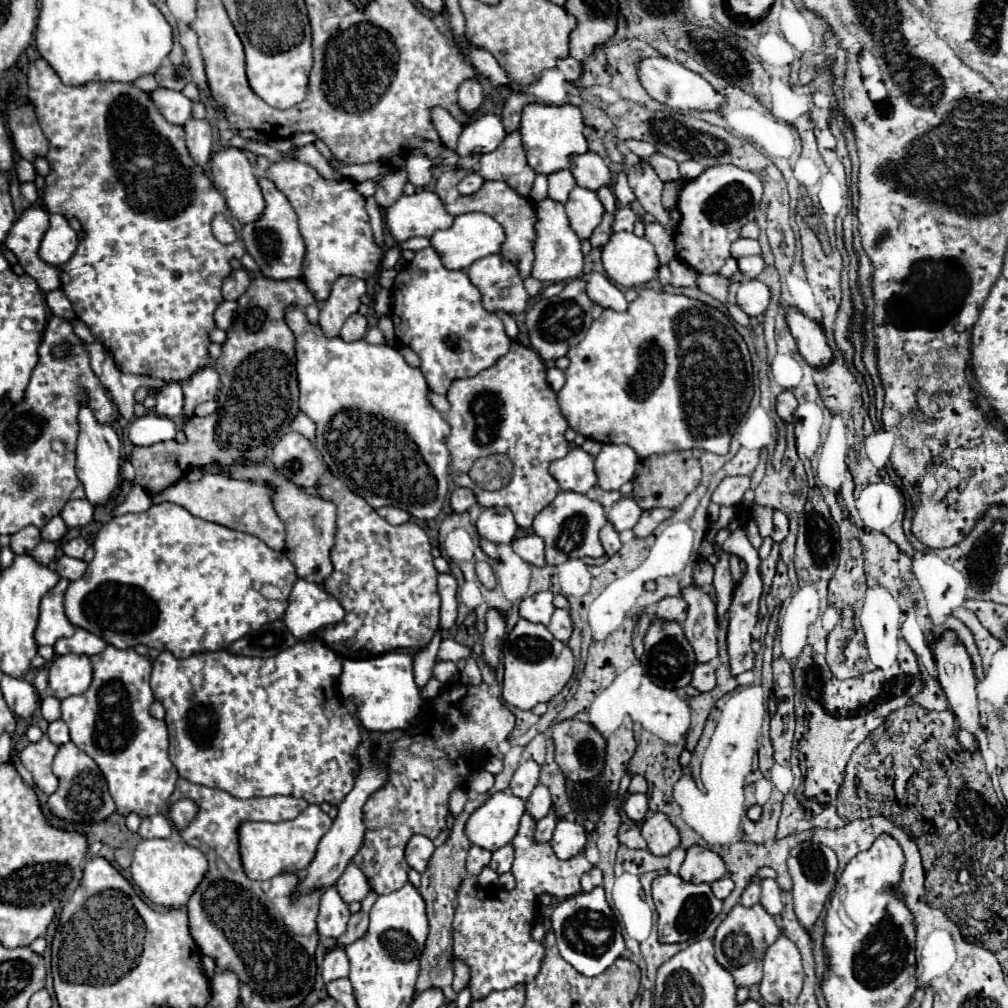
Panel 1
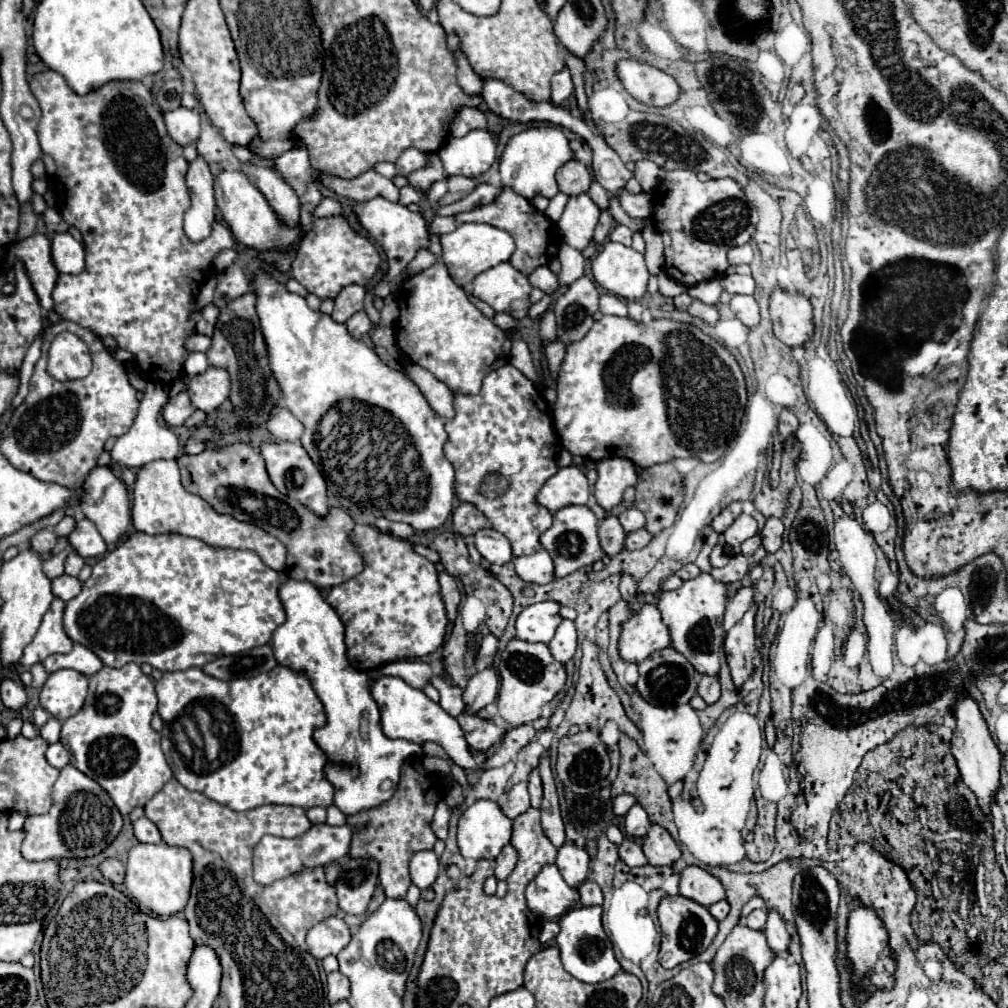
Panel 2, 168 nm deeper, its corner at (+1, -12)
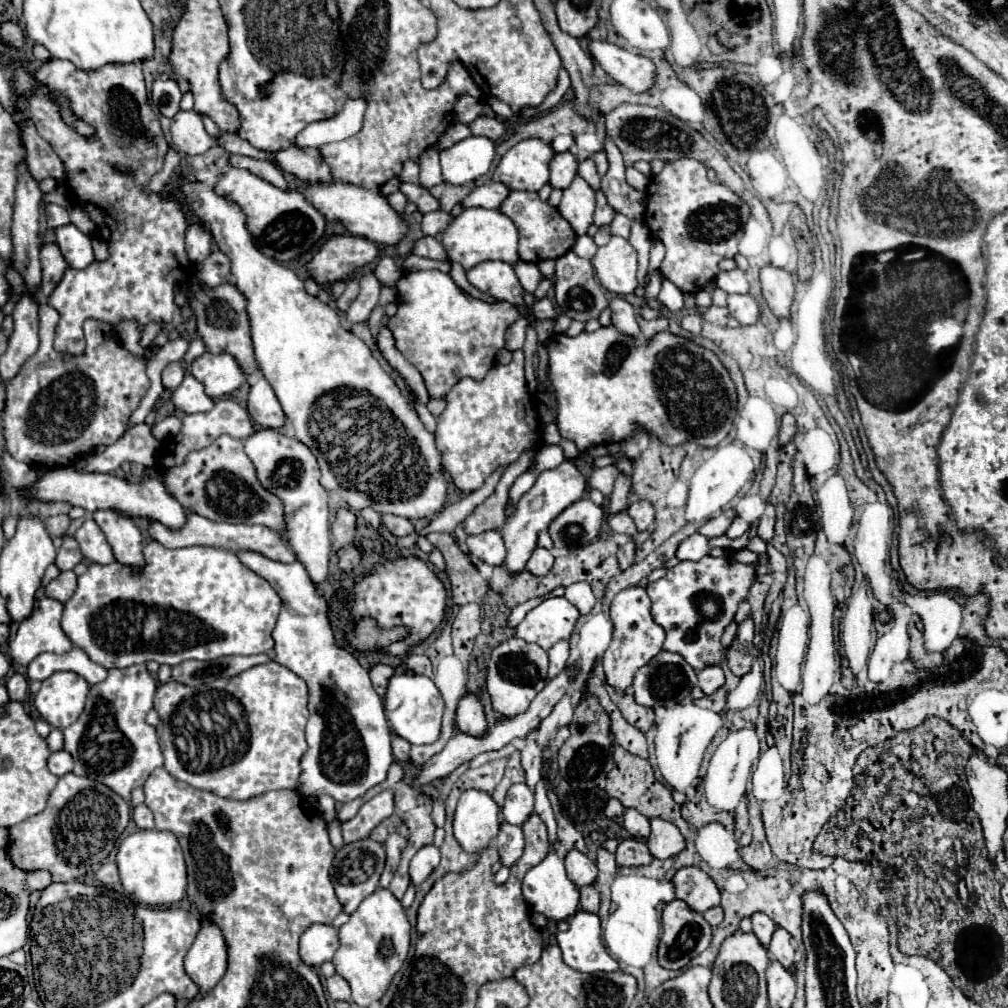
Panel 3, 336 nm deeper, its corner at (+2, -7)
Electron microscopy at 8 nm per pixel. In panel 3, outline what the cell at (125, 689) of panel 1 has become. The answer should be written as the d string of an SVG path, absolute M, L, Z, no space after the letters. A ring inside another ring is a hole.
M145 664L109 670L107 680L89 688L83 714L65 730L65 750L75 760L73 772L77 776L101 782L125 800L131 800L131 790L143 786L147 774L163 764L155 728L145 722L147 712L153 708L155 690L157 680Z

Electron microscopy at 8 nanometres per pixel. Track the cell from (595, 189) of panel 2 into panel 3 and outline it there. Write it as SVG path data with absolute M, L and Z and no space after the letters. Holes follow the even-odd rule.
M587 158L587 160L579 162L579 170L577 170L577 174L579 174L579 176L581 176L593 190L599 190L599 182L601 182L601 178L599 178L599 174L597 174L597 168L595 168L593 158Z

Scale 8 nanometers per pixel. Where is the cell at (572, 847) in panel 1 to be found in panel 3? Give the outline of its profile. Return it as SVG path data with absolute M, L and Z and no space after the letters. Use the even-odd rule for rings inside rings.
M569 852L565 858L567 878L573 882L573 886L579 890L583 886L589 886L597 878L597 866L593 860L589 860L585 854Z

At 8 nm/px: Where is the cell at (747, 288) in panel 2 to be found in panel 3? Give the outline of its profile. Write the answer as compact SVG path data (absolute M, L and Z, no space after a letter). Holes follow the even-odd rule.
M735 268L731 272L723 272L717 276L717 286L721 290L725 290L727 294L747 294L749 292L749 284L747 284L747 278L745 278L745 272Z

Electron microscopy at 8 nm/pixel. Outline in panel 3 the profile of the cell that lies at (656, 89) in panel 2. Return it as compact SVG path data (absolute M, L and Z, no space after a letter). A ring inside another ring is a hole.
M589 40L589 54L615 82L627 86L629 90L643 92L655 82L655 66L649 58L631 54L605 40Z

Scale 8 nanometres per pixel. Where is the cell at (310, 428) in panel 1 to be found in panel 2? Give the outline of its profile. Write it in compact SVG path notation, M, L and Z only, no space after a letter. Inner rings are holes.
M276 407L272 411L272 419L268 419L266 425L268 431L282 441L300 441L304 433L304 425L288 409L282 407Z

